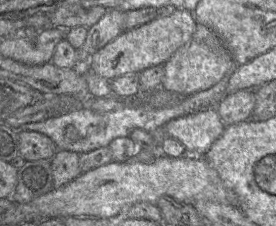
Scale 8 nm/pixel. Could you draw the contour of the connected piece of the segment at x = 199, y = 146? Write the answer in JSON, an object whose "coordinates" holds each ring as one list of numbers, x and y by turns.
{"coordinates":[[206,108,168,121,164,133,180,141,186,155,204,156,225,127,216,108]]}

